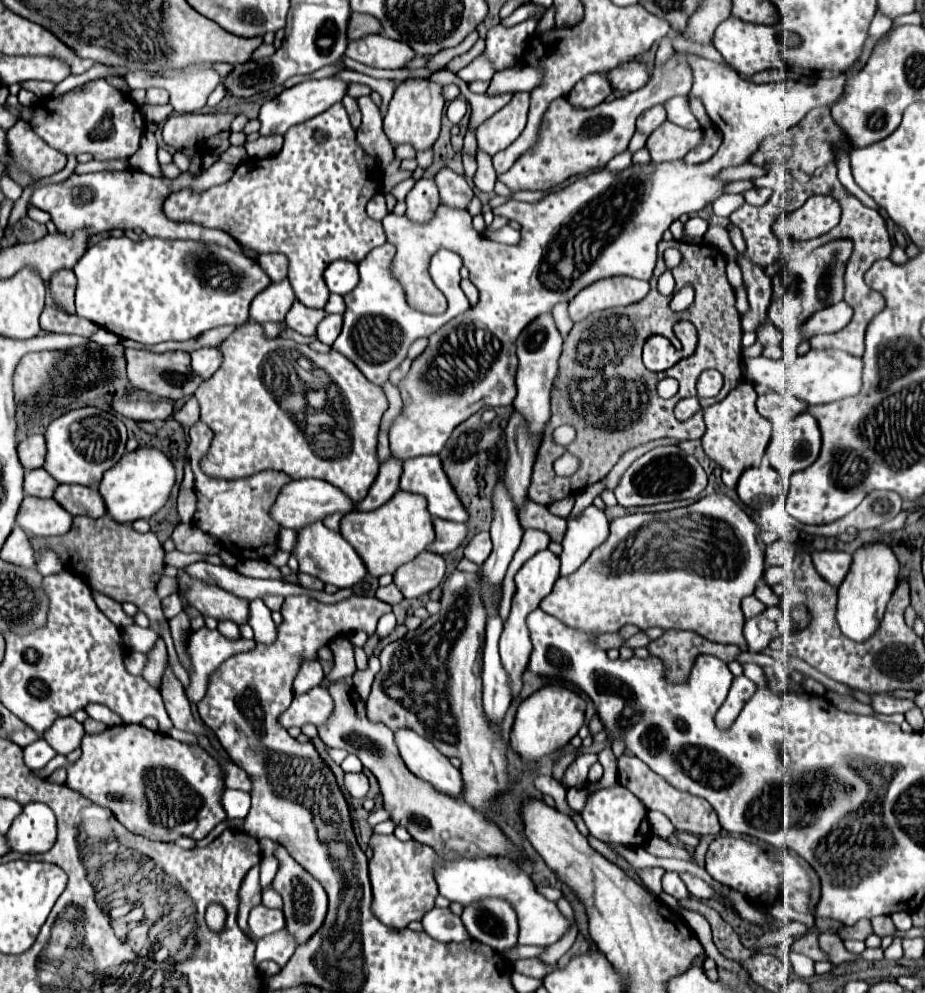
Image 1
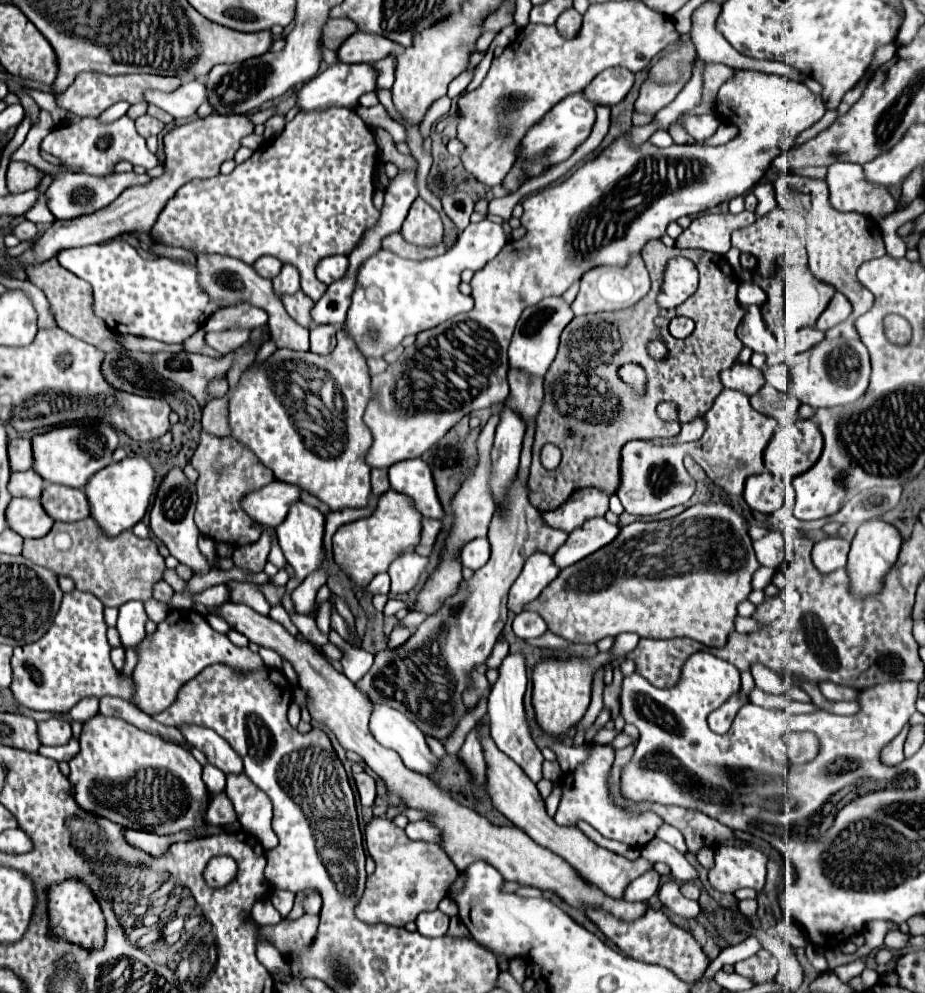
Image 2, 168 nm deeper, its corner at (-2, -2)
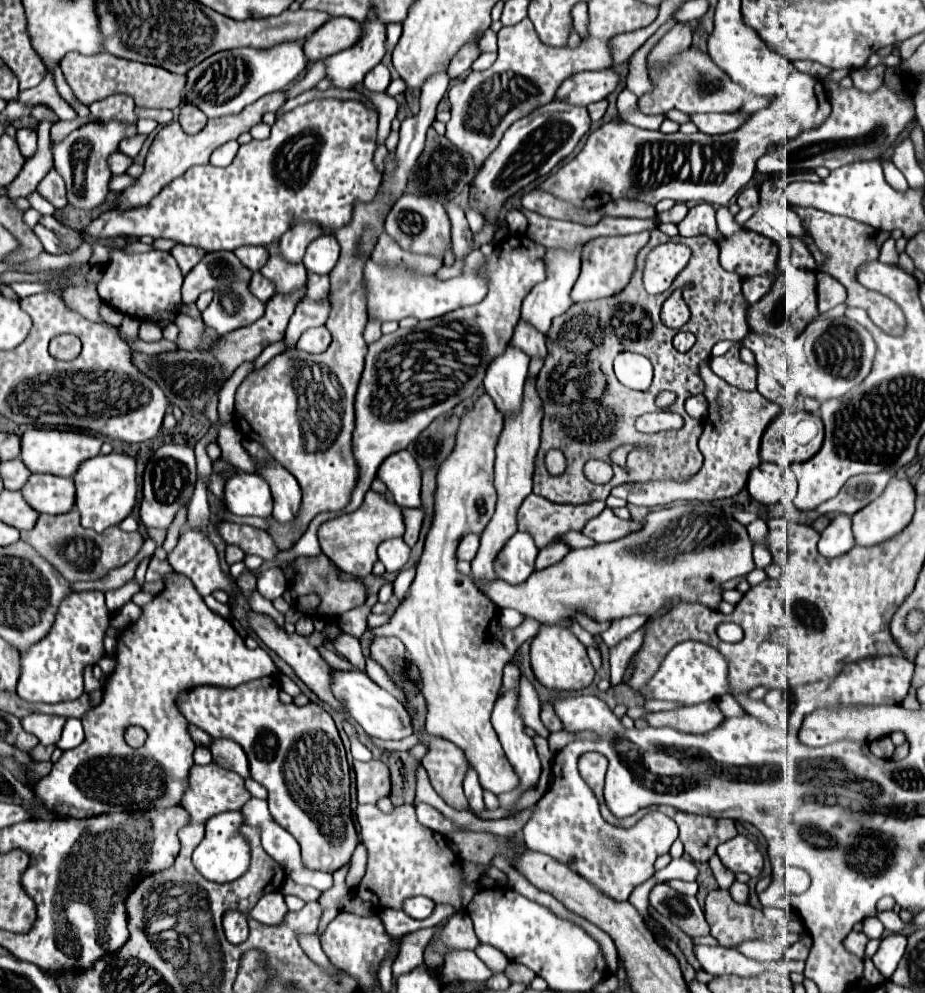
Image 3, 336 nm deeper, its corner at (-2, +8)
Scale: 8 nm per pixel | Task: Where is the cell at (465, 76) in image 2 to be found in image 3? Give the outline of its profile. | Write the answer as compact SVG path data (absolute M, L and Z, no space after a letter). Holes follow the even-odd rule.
M493 30L485 32L485 36L481 38L479 42L479 50L485 54L485 52L495 52L497 50L497 34Z

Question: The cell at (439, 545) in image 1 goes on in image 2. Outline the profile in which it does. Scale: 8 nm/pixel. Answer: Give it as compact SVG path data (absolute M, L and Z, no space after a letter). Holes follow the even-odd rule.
M423 518L423 520L421 520L421 542L419 542L419 546L415 548L415 552L421 554L421 556L429 556L433 544L435 544L435 538L437 538L437 534L439 534L439 530L441 530L441 522L439 522L439 520Z

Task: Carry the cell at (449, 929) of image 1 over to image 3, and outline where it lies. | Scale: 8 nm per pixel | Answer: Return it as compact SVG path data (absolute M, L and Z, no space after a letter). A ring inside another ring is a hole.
M417 896L417 898L413 898L413 900L405 900L403 910L405 910L411 918L423 920L423 918L429 918L429 916L433 914L433 910L435 910L435 902L429 900L429 898Z

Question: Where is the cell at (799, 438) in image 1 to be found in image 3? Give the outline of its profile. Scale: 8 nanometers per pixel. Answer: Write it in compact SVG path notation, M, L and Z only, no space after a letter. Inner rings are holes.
M781 412L765 430L761 440L761 458L765 462L775 462L781 468L789 468L793 462L809 460L817 450L820 450L824 440L824 426L819 416L809 412Z

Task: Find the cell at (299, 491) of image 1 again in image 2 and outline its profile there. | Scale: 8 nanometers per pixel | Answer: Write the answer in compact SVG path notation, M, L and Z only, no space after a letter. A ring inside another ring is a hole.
M275 480L269 486L263 486L261 490L249 492L241 500L241 508L255 522L275 528L285 520L289 506L299 500L299 492L301 490L297 486Z

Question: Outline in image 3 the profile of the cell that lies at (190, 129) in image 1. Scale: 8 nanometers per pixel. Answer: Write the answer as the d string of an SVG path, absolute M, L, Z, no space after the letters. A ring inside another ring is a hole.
M273 92L267 94L263 98L257 100L257 104L249 104L249 108L245 108L243 112L239 112L237 116L221 116L221 118L209 118L207 126L197 132L197 134L187 134L183 132L179 122L171 122L167 126L163 126L163 130L157 132L153 146L149 148L147 160L145 160L145 172L135 180L135 184L131 184L129 188L125 188L119 194L117 200L117 208L119 210L133 210L133 208L143 208L147 206L167 184L171 184L175 178L179 178L181 174L185 174L191 166L197 164L209 164L209 156L213 154L213 150L229 140L237 140L243 132L249 132L251 126L261 122L261 116L265 112L277 112L279 106L285 102L285 94L283 92Z

